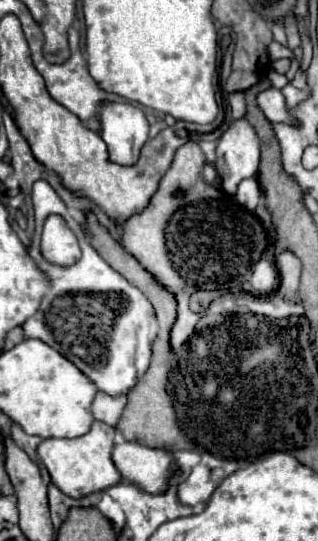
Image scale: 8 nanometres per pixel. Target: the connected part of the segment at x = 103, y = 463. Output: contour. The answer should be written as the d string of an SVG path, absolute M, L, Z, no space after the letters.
M94 422L90 432L74 438L74 440L64 440L64 438L46 438L38 446L38 458L42 464L48 468L52 484L58 486L66 496L70 498L84 498L94 492L102 492L110 486L116 486L122 476L118 474L114 462L112 462L112 448L114 448L114 434L116 430L104 422Z

